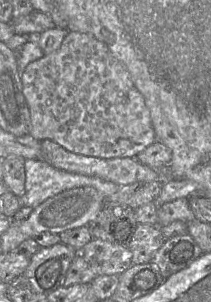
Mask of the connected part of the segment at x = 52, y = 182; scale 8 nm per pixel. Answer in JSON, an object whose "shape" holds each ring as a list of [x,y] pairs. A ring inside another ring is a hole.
{"shape":[[[26,159],[24,168],[25,194],[19,199],[22,206],[32,209],[47,199],[74,188],[92,187],[100,192],[106,200],[112,198],[119,188],[112,182],[96,177],[57,169],[42,159]]]}

